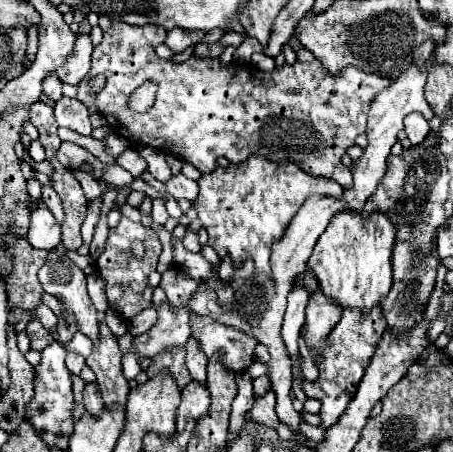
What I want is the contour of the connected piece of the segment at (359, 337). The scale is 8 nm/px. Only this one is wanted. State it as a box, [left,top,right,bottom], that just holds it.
[303,307,385,429]

